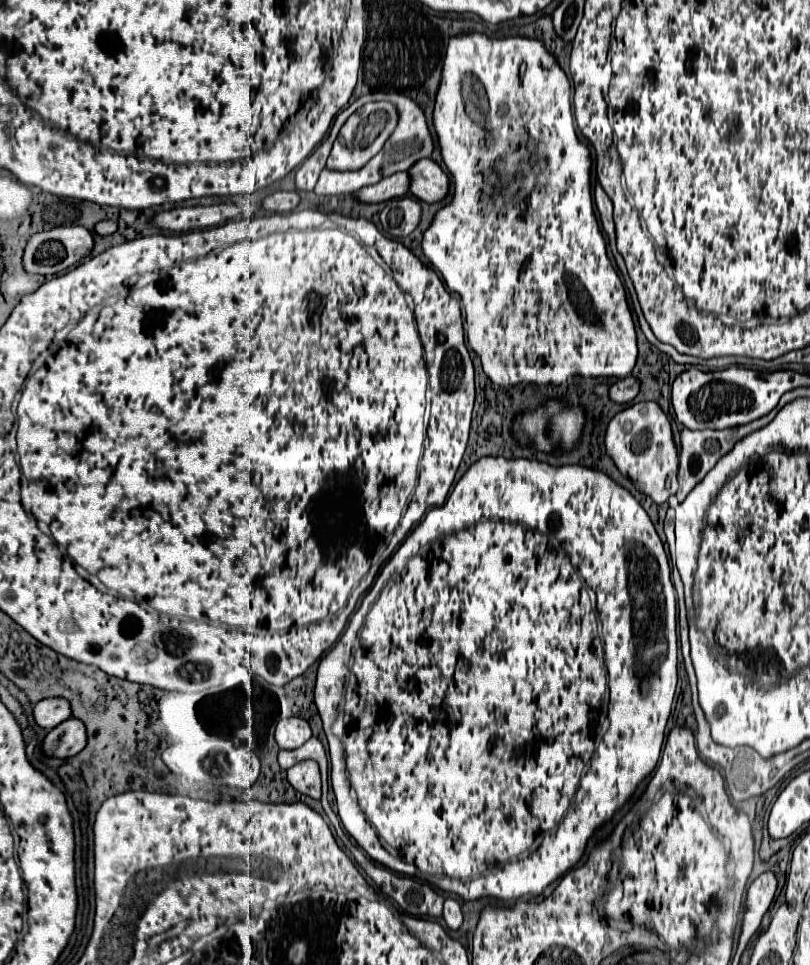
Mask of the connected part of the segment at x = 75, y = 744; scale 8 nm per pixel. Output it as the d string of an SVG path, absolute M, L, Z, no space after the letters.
M71 717L49 731L49 737L45 739L43 749L47 755L65 759L65 757L77 755L85 747L85 743L87 743L87 733L85 733L83 721Z

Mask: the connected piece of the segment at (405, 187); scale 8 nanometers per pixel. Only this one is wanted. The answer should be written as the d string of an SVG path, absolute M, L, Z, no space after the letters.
M395 173L387 179L381 179L381 183L373 185L373 187L363 187L363 191L355 193L355 197L361 203L381 203L381 201L389 201L393 197L403 197L409 195L409 173Z

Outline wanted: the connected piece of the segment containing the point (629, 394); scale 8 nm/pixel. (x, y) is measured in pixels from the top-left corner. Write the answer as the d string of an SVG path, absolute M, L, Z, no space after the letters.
M629 375L625 379L619 379L615 385L611 385L609 397L613 401L617 401L617 403L629 403L629 401L633 401L637 397L639 385L641 385L639 379L633 377L633 375Z

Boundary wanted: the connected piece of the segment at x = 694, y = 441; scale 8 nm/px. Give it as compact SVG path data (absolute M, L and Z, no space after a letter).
M773 413L773 415L765 415L765 417L761 417L761 419L757 419L757 421L753 421L753 423L749 423L749 425L745 425L745 427L733 427L733 429L721 429L721 431L713 431L713 429L703 429L703 431L691 431L691 429L683 429L681 431L681 463L679 463L679 491L677 491L677 499L679 499L679 503L689 495L689 491L715 467L715 463L721 459L721 457L725 457L733 447L735 447L735 443L741 439L741 437L745 437L745 435L749 435L749 433L753 433L753 431L757 431L757 429L761 429L761 427L765 427L767 423L771 423L773 421L773 417L775 417L777 413Z

